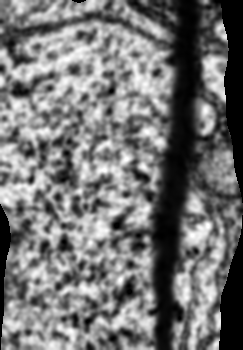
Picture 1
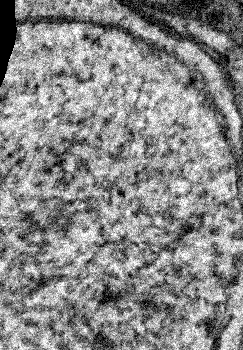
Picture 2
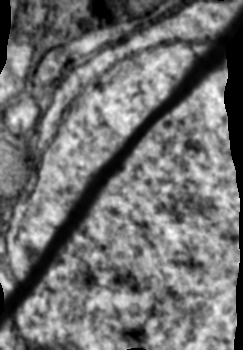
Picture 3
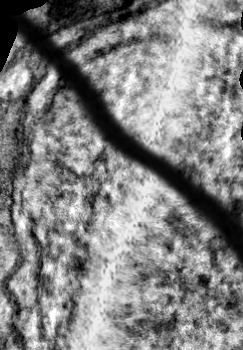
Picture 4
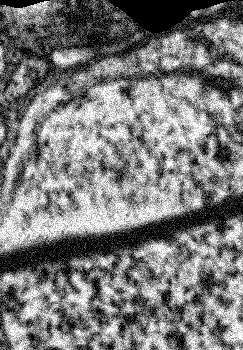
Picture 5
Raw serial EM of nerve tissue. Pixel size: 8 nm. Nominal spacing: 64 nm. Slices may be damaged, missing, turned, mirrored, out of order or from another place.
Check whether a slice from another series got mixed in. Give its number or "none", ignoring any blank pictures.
none

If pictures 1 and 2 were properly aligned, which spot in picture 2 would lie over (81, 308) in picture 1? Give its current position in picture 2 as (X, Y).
(57, 310)

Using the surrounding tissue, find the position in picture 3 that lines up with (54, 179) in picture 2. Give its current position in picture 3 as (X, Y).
(190, 162)

